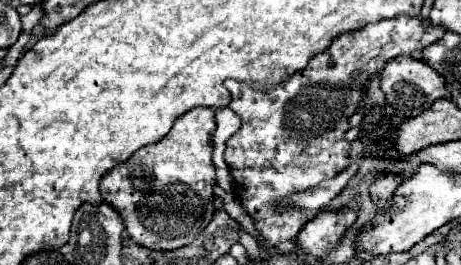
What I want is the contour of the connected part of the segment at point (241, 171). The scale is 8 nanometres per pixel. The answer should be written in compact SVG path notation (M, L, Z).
M400 16L400 20L382 20L368 24L360 32L338 36L328 52L314 56L304 72L298 72L272 92L256 92L248 84L226 80L226 88L232 94L228 108L242 118L242 126L228 140L224 158L234 178L234 194L270 248L292 240L306 222L306 214L294 208L276 212L276 200L304 192L350 166L350 142L346 140L346 132L350 130L348 118L364 100L372 76L380 74L388 60L424 50L440 40L444 32L444 28L434 28L432 24L424 28L420 16L418 20Z

